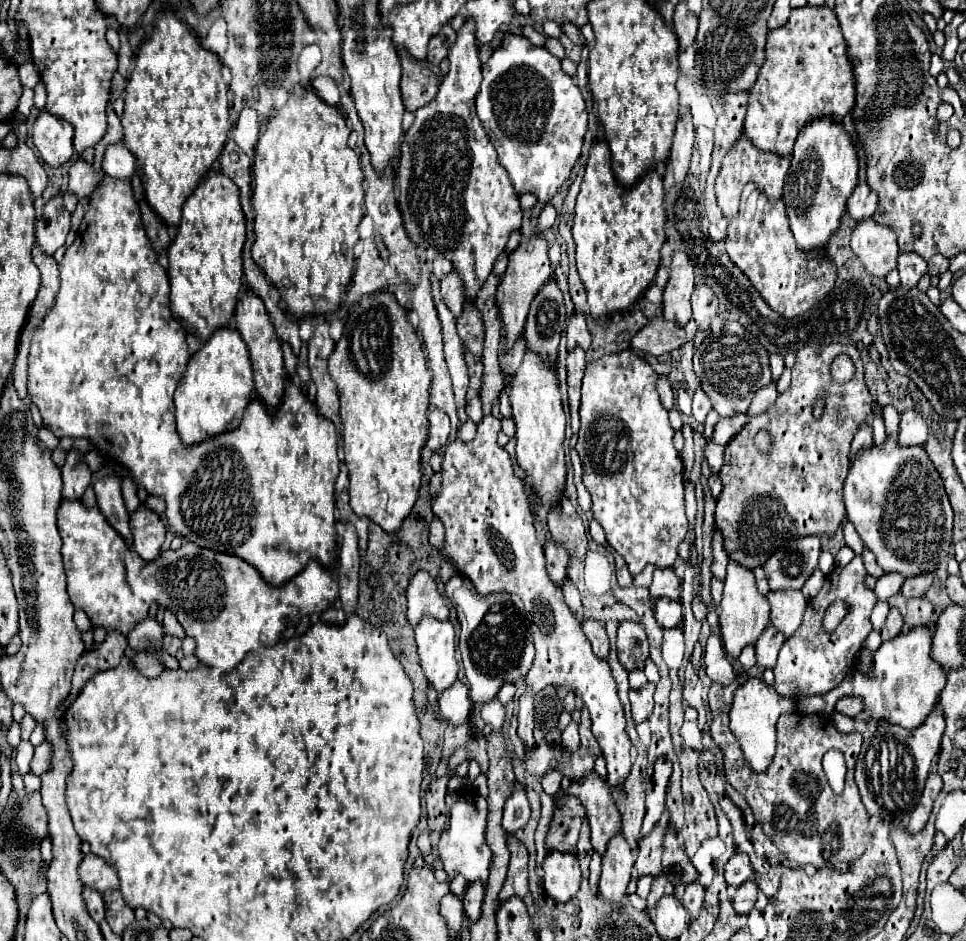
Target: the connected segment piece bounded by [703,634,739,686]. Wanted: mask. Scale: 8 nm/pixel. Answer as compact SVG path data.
M717 634L709 636L703 660L705 660L705 672L713 682L717 682L721 686L729 686L739 680L739 676L735 676L735 672L733 672L733 666L727 662L725 650L721 646L721 638Z

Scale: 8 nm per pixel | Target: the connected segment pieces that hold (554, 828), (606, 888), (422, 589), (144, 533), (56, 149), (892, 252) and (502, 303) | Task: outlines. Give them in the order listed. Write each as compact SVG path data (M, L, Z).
M575 796L563 798L561 802L555 804L555 808L557 808L555 818L553 818L545 844L549 850L575 852L581 822L585 818L585 808L583 808L581 800L577 800Z
M623 836L611 838L603 856L603 872L599 880L599 896L611 904L621 904L627 894L627 884L633 870L633 852Z
M417 572L407 586L407 620L415 628L423 616L437 620L449 618L447 600L437 592L435 580L427 572Z
M139 506L129 520L133 534L133 548L143 560L153 560L161 552L165 540L165 524L161 518L147 506Z
M41 108L33 124L33 142L45 164L57 168L73 154L73 124Z
M873 218L857 224L851 234L851 250L875 278L885 278L887 272L897 266L897 236L891 228L877 224Z
M531 236L527 240L521 240L519 248L509 254L509 264L507 264L507 270L501 278L501 282L499 282L497 300L495 300L499 316L501 316L501 324L505 330L503 350L509 350L517 342L519 334L523 334L525 318L527 318L529 306L533 302L533 296L537 296L541 286L545 286L545 280L551 280L551 266L549 266L547 250L549 250L549 246L543 236Z

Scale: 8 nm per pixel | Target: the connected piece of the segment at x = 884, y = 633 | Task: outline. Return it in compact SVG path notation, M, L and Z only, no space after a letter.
M891 608L889 616L887 616L887 622L885 622L883 630L881 630L881 638L883 638L883 640L893 640L895 636L901 634L901 628L903 628L901 614L899 614L895 608Z

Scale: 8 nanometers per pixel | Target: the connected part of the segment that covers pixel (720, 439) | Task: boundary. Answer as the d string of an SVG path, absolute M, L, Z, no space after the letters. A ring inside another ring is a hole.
M737 414L737 416L733 416L733 418L721 418L721 420L715 424L711 442L715 442L717 446L727 446L727 444L741 432L741 428L743 428L749 420L751 420L751 418L745 418L745 414Z

